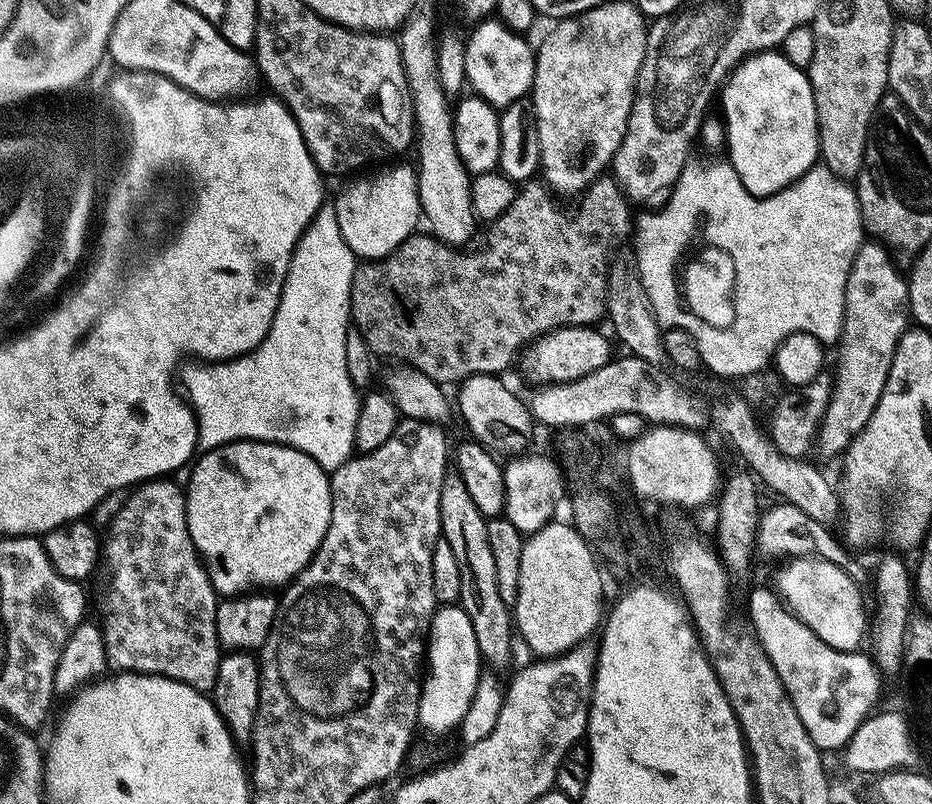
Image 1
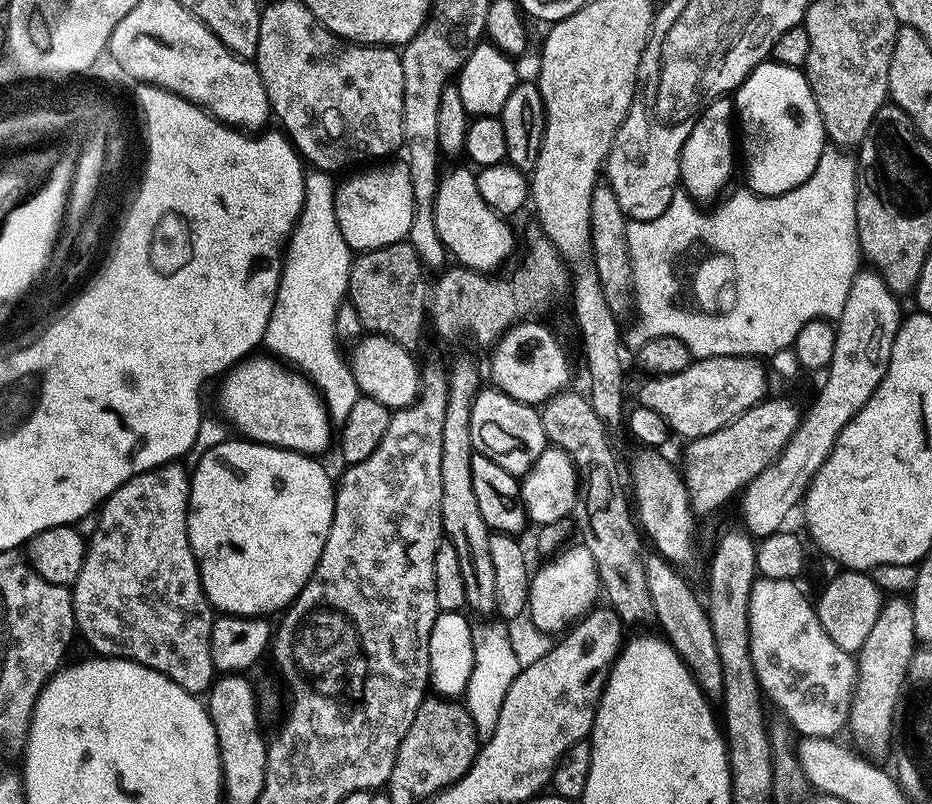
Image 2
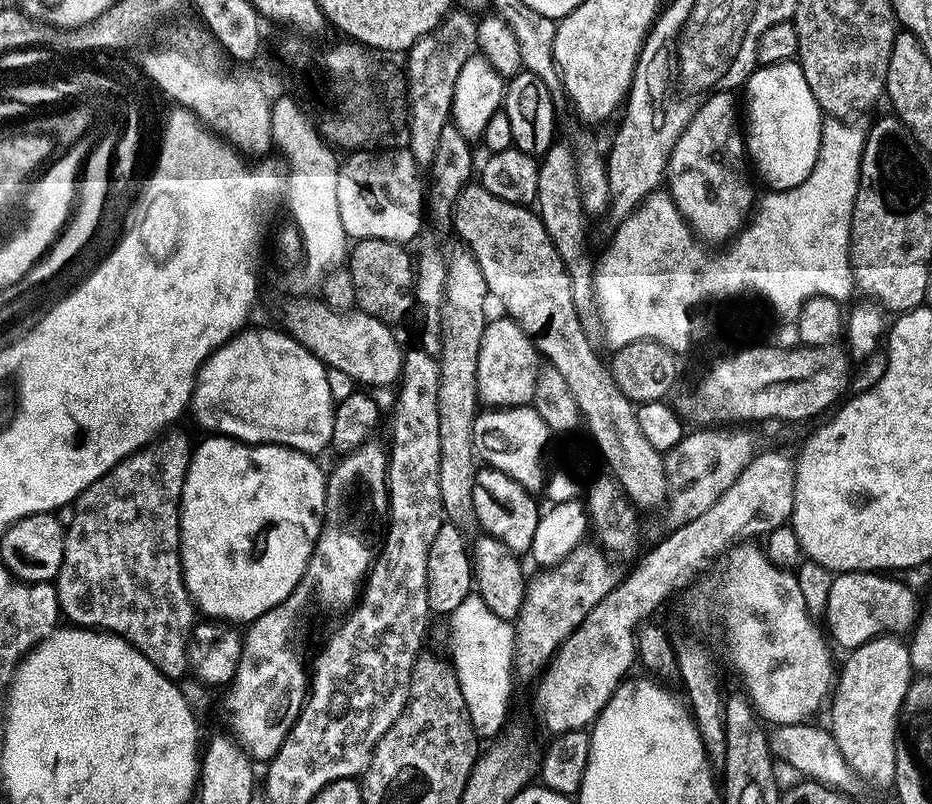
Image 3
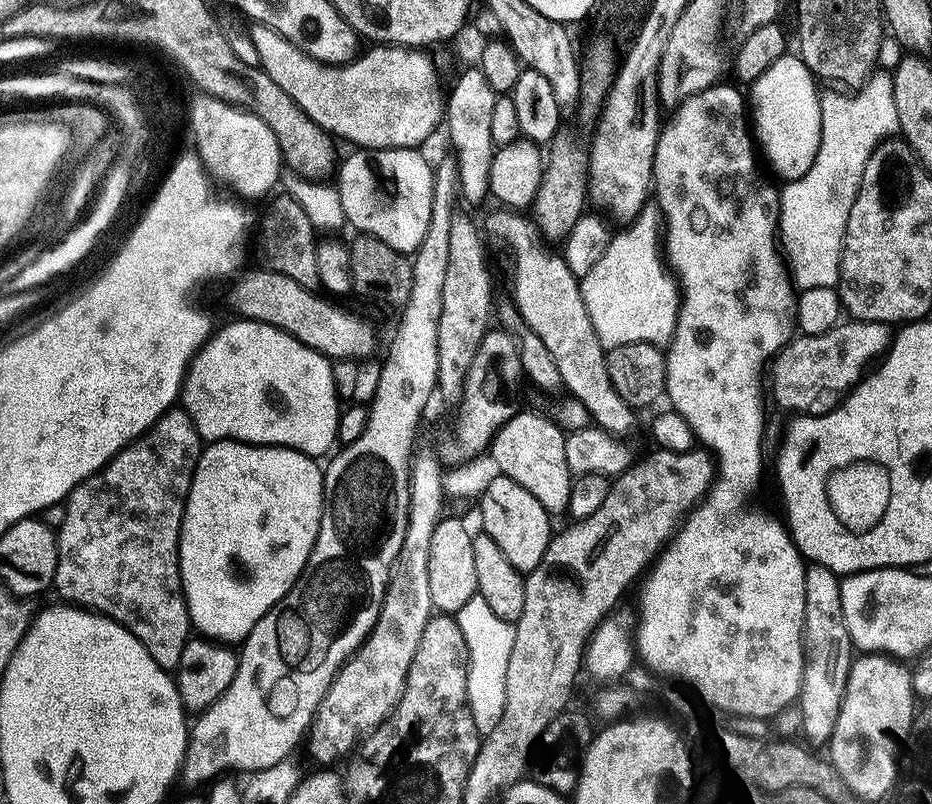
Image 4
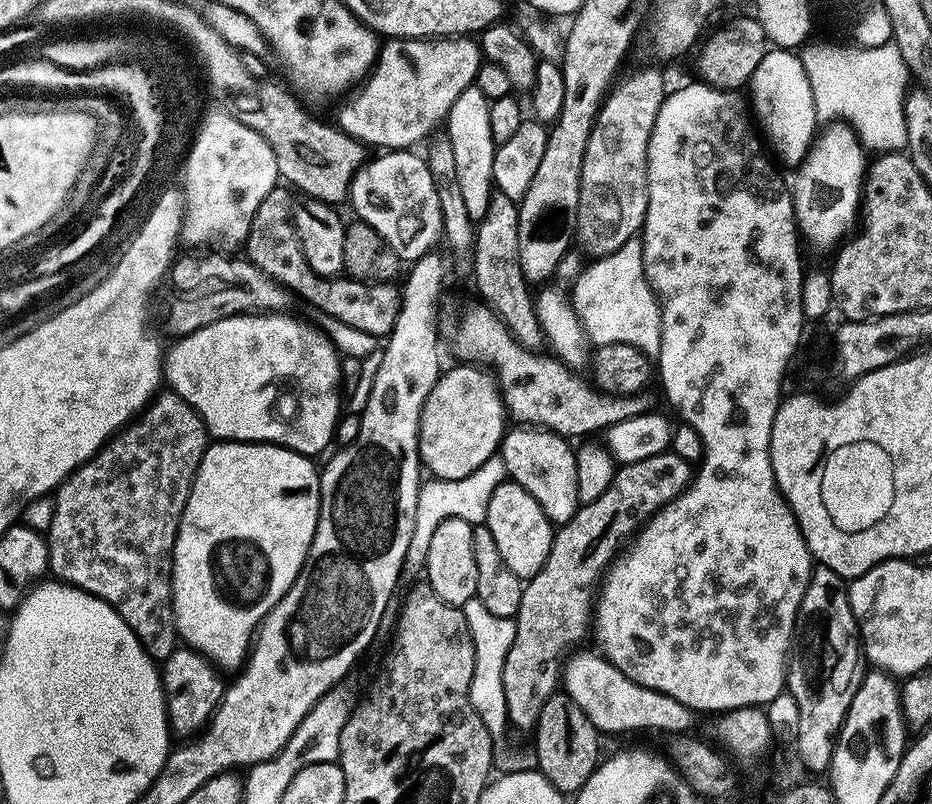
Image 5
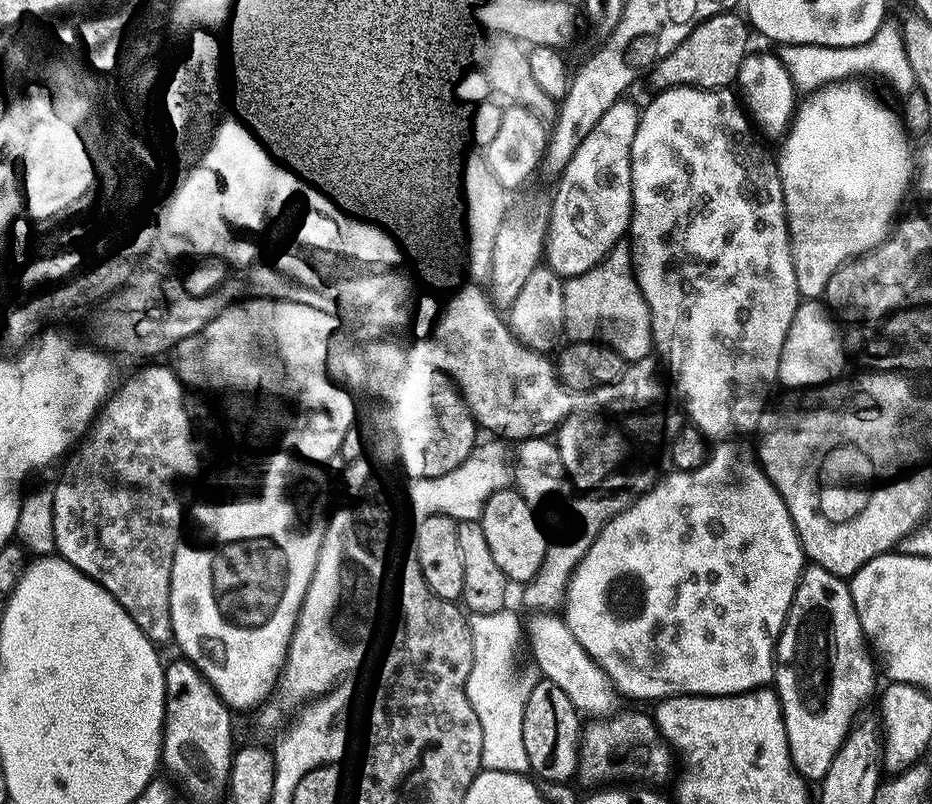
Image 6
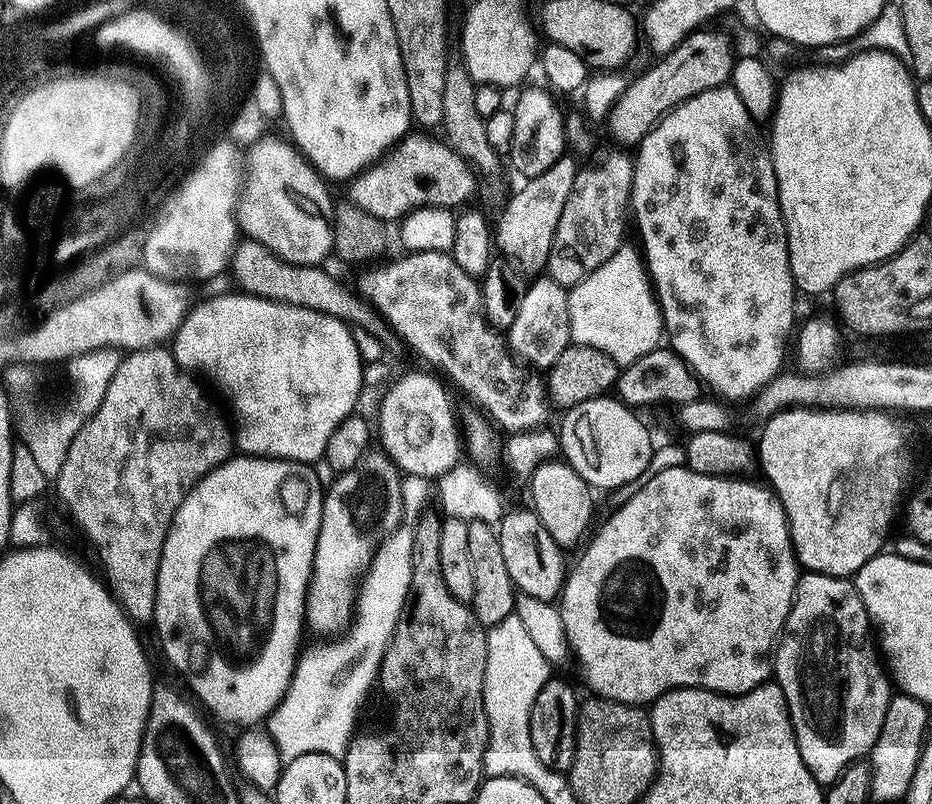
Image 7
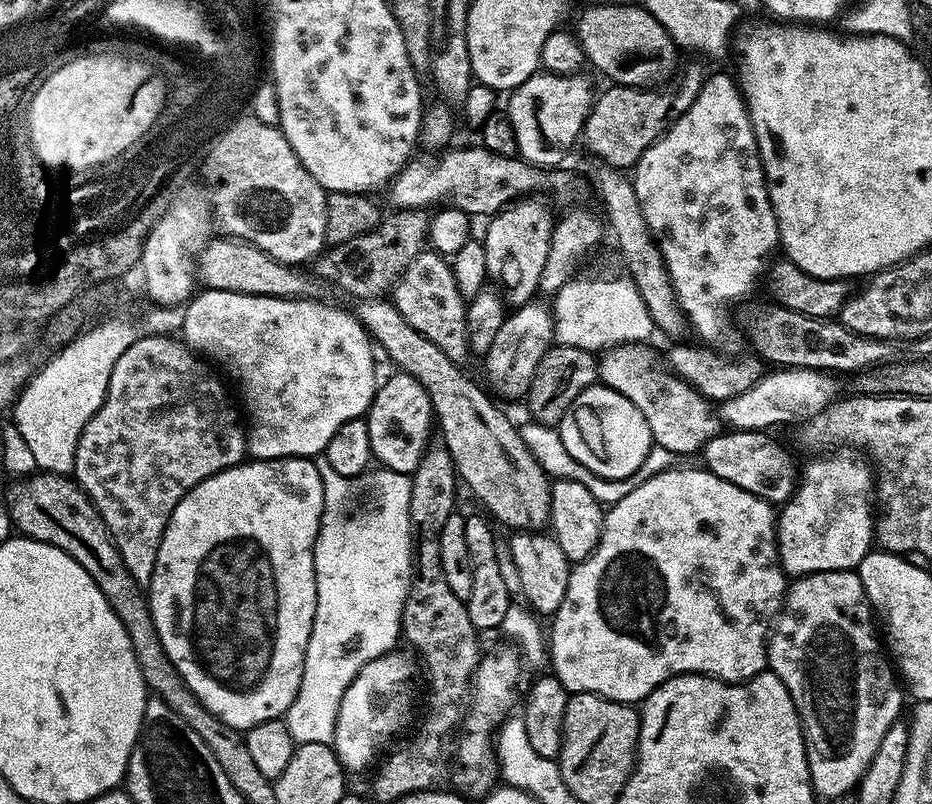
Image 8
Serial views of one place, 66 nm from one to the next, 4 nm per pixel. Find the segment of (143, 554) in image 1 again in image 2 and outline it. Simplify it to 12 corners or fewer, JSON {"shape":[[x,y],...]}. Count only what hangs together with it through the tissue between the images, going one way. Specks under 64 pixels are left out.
{"shape":[[189,469],[104,501],[81,633],[200,698],[214,605]]}

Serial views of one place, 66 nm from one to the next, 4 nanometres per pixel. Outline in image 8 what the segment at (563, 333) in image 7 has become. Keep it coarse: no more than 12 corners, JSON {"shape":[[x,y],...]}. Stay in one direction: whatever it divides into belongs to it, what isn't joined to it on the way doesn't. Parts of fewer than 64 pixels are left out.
{"shape":[[531,302],[507,317],[484,358],[491,384],[527,397],[556,342],[555,315]]}

